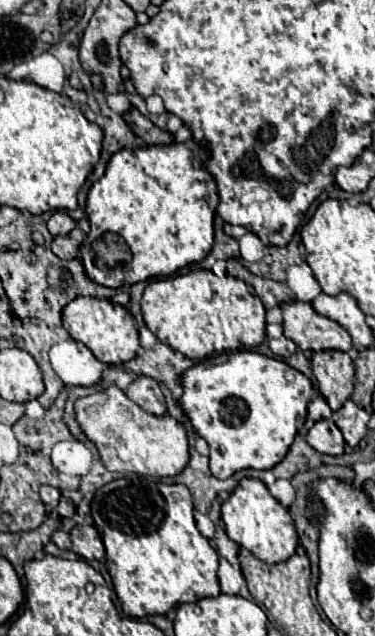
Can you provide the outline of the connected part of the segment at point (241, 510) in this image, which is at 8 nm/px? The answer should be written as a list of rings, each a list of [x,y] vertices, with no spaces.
[[[243,478],[229,500],[221,504],[221,520],[225,522],[227,536],[239,546],[251,550],[265,564],[277,564],[295,554],[297,532],[293,518],[287,508],[283,508],[267,490],[261,480]]]

